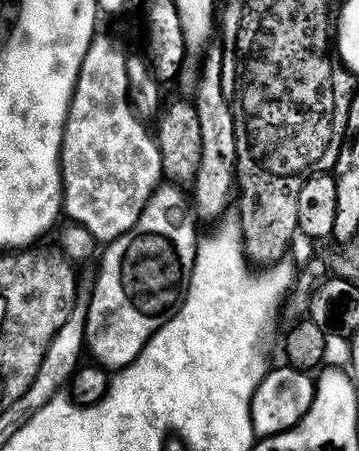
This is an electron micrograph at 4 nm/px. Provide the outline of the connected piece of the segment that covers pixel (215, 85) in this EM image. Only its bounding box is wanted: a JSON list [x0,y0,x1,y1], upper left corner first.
[194,47,238,221]

